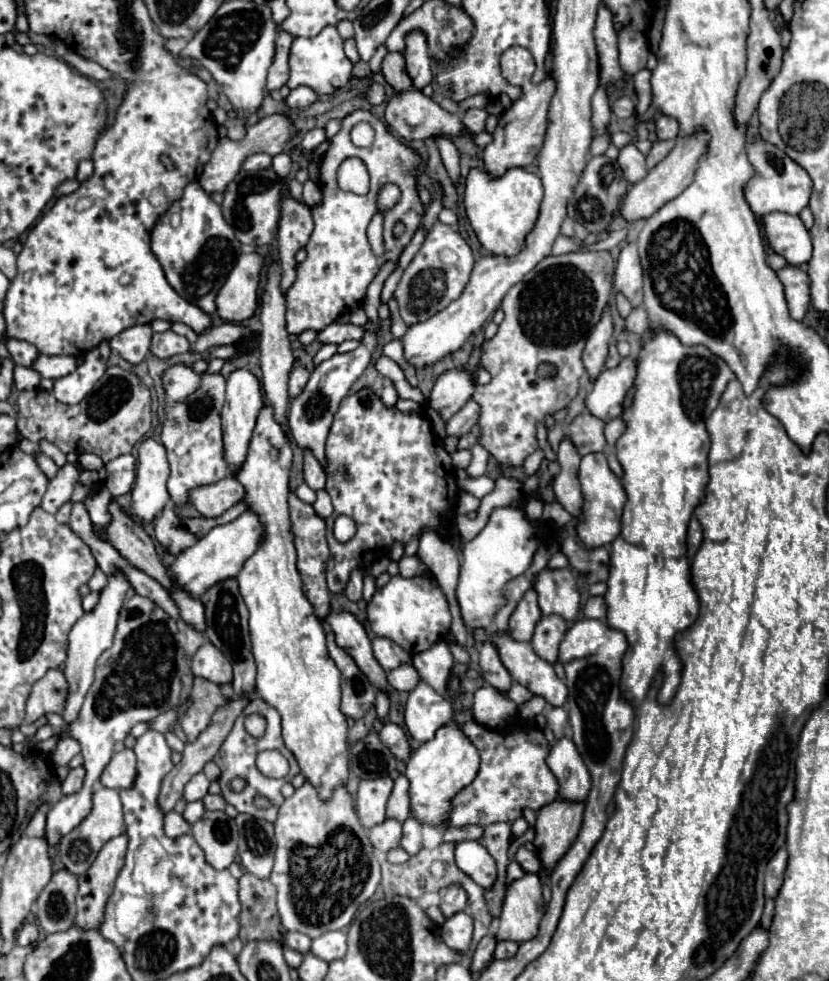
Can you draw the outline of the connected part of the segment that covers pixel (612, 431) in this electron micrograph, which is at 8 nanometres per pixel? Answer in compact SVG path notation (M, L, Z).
M623 417L611 419L611 421L605 425L605 437L607 437L609 445L615 445L615 441L621 437L623 431L625 431L625 421L623 421Z

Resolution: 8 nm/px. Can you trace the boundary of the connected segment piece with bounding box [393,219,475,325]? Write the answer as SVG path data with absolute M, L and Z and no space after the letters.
M437 219L433 227L427 231L423 245L419 247L419 251L403 271L397 289L393 293L399 305L401 319L407 325L415 325L427 321L429 317L445 309L445 305L449 305L449 301L455 301L465 289L465 281L469 281L473 263L475 263L473 253L465 243L465 239Z

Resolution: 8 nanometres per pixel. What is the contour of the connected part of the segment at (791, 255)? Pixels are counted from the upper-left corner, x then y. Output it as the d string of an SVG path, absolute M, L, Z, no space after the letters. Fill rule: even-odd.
M767 213L761 217L761 225L767 245L785 257L789 265L803 265L809 261L813 251L811 235L805 225L801 225L801 219L797 215Z

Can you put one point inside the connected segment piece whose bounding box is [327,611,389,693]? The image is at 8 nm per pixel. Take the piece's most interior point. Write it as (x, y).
(350, 634)

